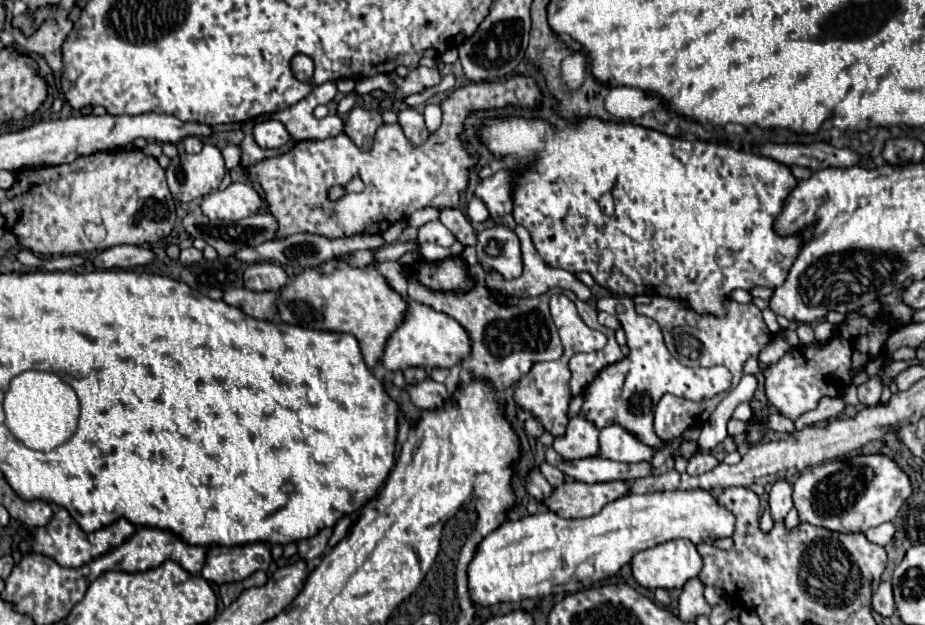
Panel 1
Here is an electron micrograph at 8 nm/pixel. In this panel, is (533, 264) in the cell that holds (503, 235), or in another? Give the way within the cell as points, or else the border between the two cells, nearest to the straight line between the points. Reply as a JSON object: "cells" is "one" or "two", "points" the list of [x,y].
{"cells":"two","points":[[491,269],[498,271],[506,279],[515,279],[522,275],[523,255],[521,243],[514,227]]}

